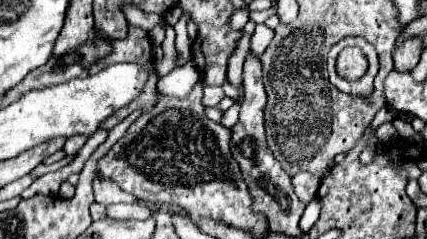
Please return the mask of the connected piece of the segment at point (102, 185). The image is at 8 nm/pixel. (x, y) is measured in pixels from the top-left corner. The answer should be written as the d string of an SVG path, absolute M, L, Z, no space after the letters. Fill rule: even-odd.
M96 174L92 180L92 188L94 188L94 198L100 204L116 204L116 202L126 202L126 204L136 204L136 196L120 190L112 180Z

